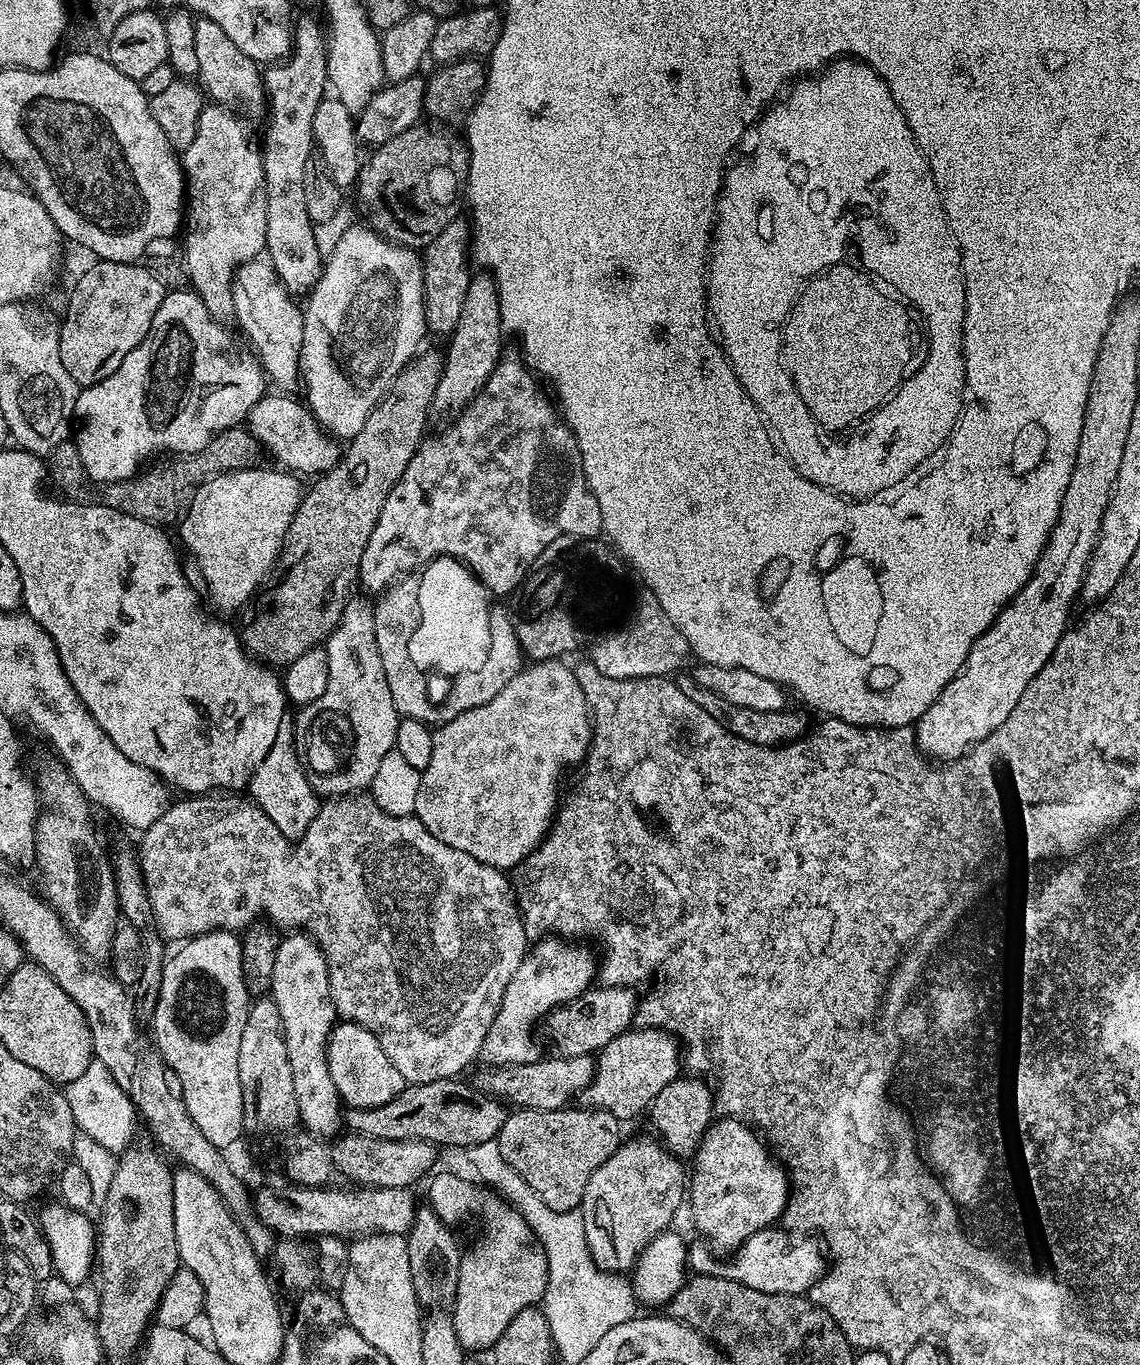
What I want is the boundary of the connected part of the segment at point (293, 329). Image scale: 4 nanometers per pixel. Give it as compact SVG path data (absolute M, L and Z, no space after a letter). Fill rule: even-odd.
M257 258L246 262L232 278L234 294L234 320L240 323L246 339L252 343L265 377L277 384L277 389L292 390L300 380L300 343L304 314L301 305L295 304L293 293L286 290L267 259Z

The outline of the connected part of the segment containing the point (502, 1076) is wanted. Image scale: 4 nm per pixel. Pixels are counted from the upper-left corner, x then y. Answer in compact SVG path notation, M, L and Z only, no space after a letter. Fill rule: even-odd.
M591 1055L570 1058L544 1056L532 1063L483 1067L472 1081L472 1086L515 1109L552 1110L565 1107L573 1101L570 1099L574 1095L581 1095L592 1083L594 1072L595 1059Z

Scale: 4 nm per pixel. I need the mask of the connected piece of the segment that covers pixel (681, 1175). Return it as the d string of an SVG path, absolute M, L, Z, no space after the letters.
M625 1139L617 1148L616 1153L594 1174L590 1174L590 1182L586 1182L584 1196L580 1199L578 1211L584 1219L586 1230L586 1246L592 1255L592 1261L603 1272L624 1274L635 1265L640 1251L649 1244L659 1232L665 1231L668 1224L676 1216L676 1211L682 1208L686 1196L686 1172L680 1169L681 1162L675 1155L666 1151L659 1143L650 1140Z

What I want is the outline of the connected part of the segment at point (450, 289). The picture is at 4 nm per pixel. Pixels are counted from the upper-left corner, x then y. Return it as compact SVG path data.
M453 218L443 230L441 230L422 252L422 286L424 287L424 317L428 323L427 331L432 332L441 338L451 336L454 326L458 322L458 314L462 314L462 298L466 298L470 271L470 228L467 223L464 224L460 218Z

